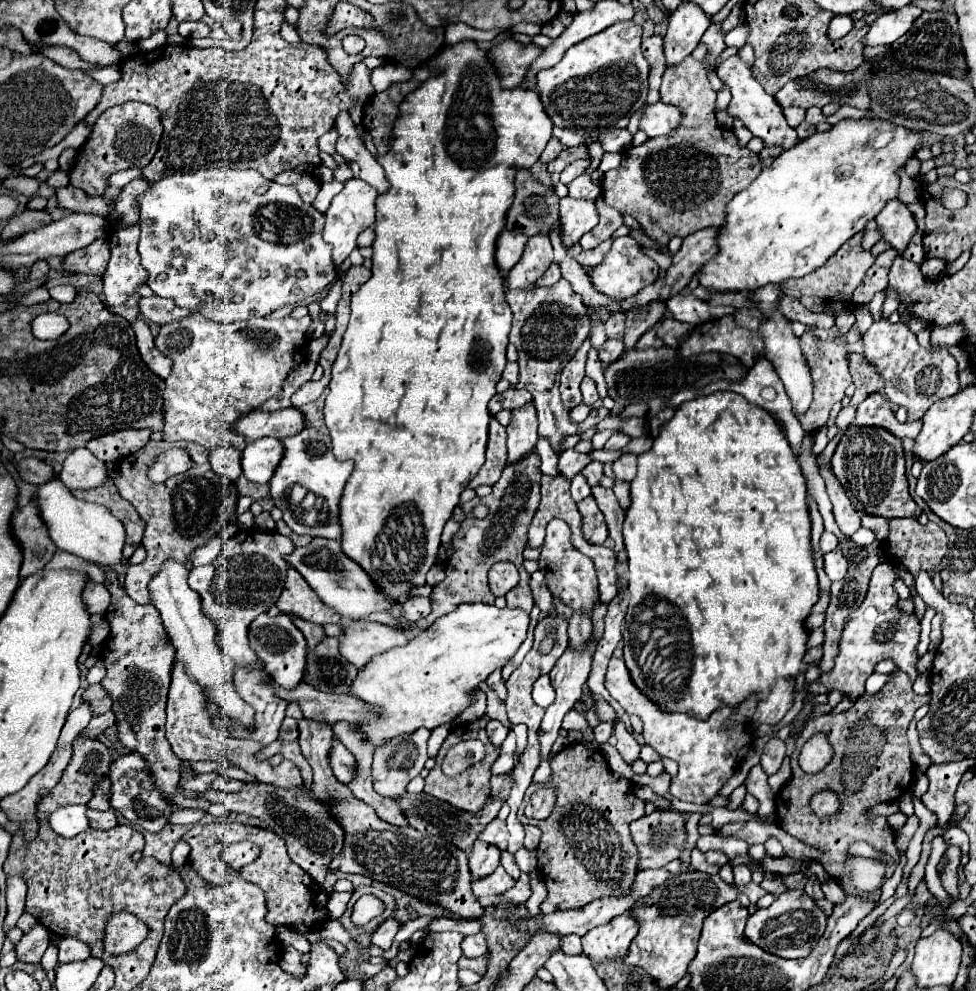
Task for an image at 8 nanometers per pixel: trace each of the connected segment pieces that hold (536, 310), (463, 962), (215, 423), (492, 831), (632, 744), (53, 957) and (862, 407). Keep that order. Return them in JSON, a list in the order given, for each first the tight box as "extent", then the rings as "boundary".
[{"extent":[506,279,588,453],"boundary":[[[566,279],[550,287],[538,287],[534,291],[508,291],[506,301],[514,313],[514,323],[510,331],[510,341],[518,349],[518,383],[514,389],[526,389],[534,397],[534,407],[538,411],[538,429],[540,435],[550,439],[556,453],[560,453],[562,435],[578,433],[578,423],[570,419],[570,409],[562,407],[558,391],[558,375],[566,361],[578,351],[582,341],[588,335],[588,315],[584,301],[574,293],[572,285]]]},{"extent":[458,957,488,975],"boundary":[[[462,957],[462,959],[458,961],[458,965],[460,965],[462,969],[470,969],[470,971],[474,971],[474,973],[484,975],[484,973],[486,973],[486,965],[488,965],[488,961],[486,961],[484,957],[478,957],[478,959],[468,959],[468,957]]]},{"extent":[156,313,312,451],"boundary":[[[194,313],[190,315],[190,319],[182,319],[182,321],[172,321],[168,325],[164,325],[160,329],[160,335],[156,337],[156,347],[168,355],[170,359],[174,359],[174,369],[172,369],[172,375],[166,379],[166,391],[164,391],[164,407],[166,407],[166,425],[164,425],[164,441],[178,441],[178,439],[186,439],[186,441],[196,441],[200,443],[202,447],[206,449],[218,449],[222,445],[232,445],[236,447],[238,451],[244,451],[246,447],[246,439],[242,439],[242,435],[238,435],[238,431],[234,431],[234,423],[242,417],[242,415],[248,415],[252,409],[260,407],[268,397],[274,397],[278,395],[278,391],[282,389],[282,383],[286,381],[286,375],[298,367],[300,363],[306,361],[306,353],[308,353],[308,327],[312,323],[312,317],[306,315],[302,319],[292,319],[292,317],[282,317],[282,319],[248,319],[248,321],[238,321],[238,323],[228,323],[228,325],[222,325],[222,323],[216,323],[216,321],[208,321],[204,319],[202,315]]]},{"extent":[478,817,508,851],"boundary":[[[496,817],[496,819],[492,819],[492,821],[488,823],[488,827],[478,835],[478,839],[486,841],[486,843],[492,843],[492,845],[496,845],[498,849],[504,851],[506,845],[508,845],[508,827],[506,827],[504,821],[500,821],[500,819]]]},{"extent":[614,719,640,763],"boundary":[[[618,719],[618,723],[614,723],[614,735],[616,735],[616,739],[618,739],[616,749],[618,749],[618,753],[624,757],[624,761],[626,761],[626,763],[632,763],[634,759],[638,759],[640,745],[636,743],[634,735],[626,731],[626,727],[624,727],[624,723],[622,723],[620,719]]]},{"extent":[42,943,58,971],"boundary":[[[50,943],[48,949],[46,949],[46,953],[44,953],[44,957],[42,957],[42,967],[46,971],[50,971],[56,965],[58,965],[58,947],[54,947],[54,943]]]},{"extent":[856,393,922,439],"boundary":[[[870,393],[860,405],[858,405],[858,413],[856,413],[856,425],[876,425],[876,427],[884,427],[890,433],[894,433],[896,437],[910,437],[916,439],[918,431],[922,429],[922,423],[900,423],[894,417],[894,411],[890,409],[888,399],[882,393]]]}]

